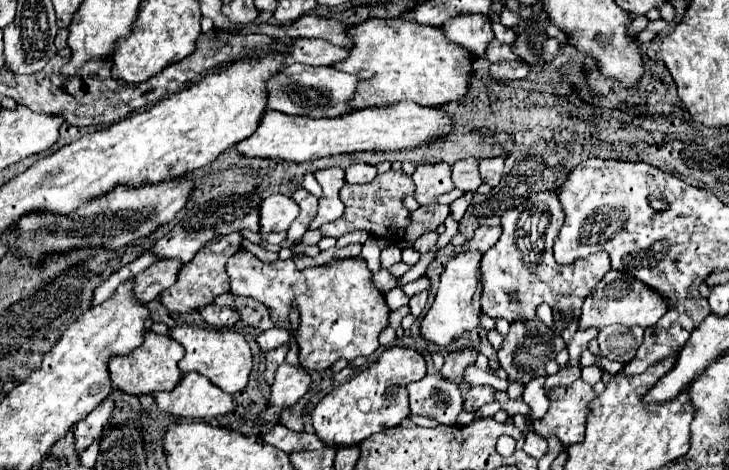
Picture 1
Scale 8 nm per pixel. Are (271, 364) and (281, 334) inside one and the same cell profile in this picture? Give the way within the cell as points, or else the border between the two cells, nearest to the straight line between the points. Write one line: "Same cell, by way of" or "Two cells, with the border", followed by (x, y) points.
Two cells, with the border (263, 354), (266, 353), (266, 351), (274, 350), (275, 348), (279, 348), (279, 346), (283, 346), (283, 344), (289, 343)

